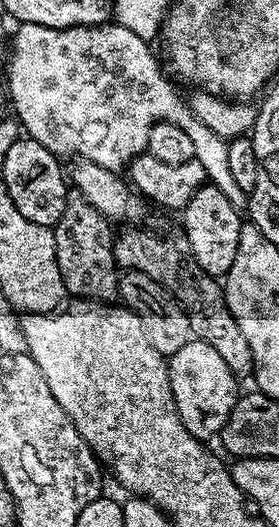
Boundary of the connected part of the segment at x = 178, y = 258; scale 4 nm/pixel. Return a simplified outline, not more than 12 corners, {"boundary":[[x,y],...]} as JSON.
{"boundary":[[127,232],[120,269],[162,284],[187,313],[192,337],[235,377],[253,350],[223,284],[202,272],[186,239]]}

